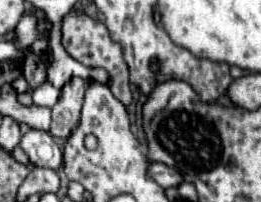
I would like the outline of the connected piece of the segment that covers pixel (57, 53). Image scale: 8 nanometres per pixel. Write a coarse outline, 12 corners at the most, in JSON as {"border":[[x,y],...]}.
{"border":[[52,36],[48,82],[62,88],[70,78],[94,76],[108,82],[108,72],[86,68],[70,58]]}

